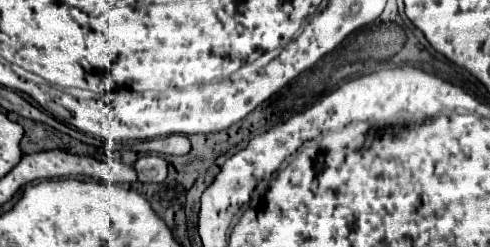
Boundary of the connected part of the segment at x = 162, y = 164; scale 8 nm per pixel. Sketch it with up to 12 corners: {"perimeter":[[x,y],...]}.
{"perimeter":[[139,157],[133,167],[141,183],[161,183],[167,161]]}

